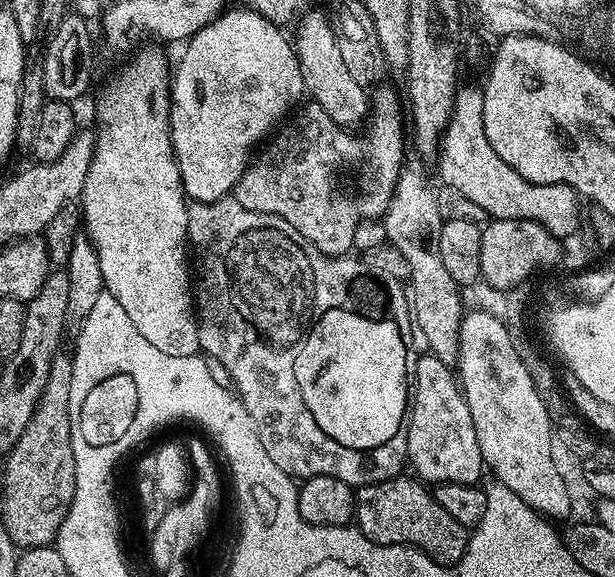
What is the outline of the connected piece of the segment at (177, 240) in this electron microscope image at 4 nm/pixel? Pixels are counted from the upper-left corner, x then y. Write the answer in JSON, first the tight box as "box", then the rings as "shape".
{"box":[78,46,200,357],"shape":[[[141,46],[136,56],[133,57],[132,60],[129,61],[128,64],[125,65],[124,68],[121,69],[120,75],[116,75],[112,79],[112,84],[109,85],[108,88],[105,89],[104,92],[100,95],[100,100],[96,103],[96,123],[100,126],[100,131],[98,130],[98,138],[96,141],[96,148],[94,149],[94,157],[90,161],[90,169],[86,173],[86,183],[84,188],[82,189],[82,193],[80,194],[78,203],[82,208],[82,223],[83,226],[87,229],[86,231],[87,238],[92,240],[92,244],[94,245],[94,249],[98,253],[98,261],[102,265],[102,277],[104,278],[104,285],[107,291],[107,294],[110,294],[114,297],[114,301],[118,301],[118,305],[122,305],[122,309],[126,309],[126,313],[130,317],[130,321],[134,321],[134,329],[138,329],[138,333],[142,333],[142,337],[146,337],[146,341],[150,341],[150,345],[154,345],[154,349],[159,349],[161,353],[166,353],[170,357],[190,357],[191,355],[197,354],[200,351],[200,329],[198,326],[198,315],[194,310],[194,295],[193,295],[193,287],[194,287],[194,275],[190,270],[190,244],[188,242],[188,205],[189,200],[186,198],[184,194],[184,186],[182,185],[182,181],[180,180],[180,170],[176,168],[176,154],[174,153],[174,149],[172,148],[172,130],[170,129],[170,121],[168,120],[168,112],[170,110],[170,63],[168,67],[168,59],[163,55],[160,51],[155,51],[152,47],[144,47]]]}

